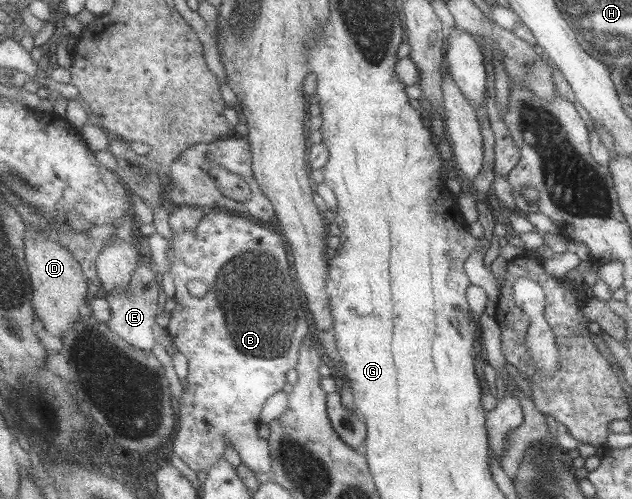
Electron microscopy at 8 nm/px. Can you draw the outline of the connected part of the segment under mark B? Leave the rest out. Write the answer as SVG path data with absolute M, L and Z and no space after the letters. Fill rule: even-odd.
M225 209L209 211L200 226L194 232L175 233L174 239L174 260L170 275L176 285L175 299L176 306L170 314L170 320L166 328L173 337L173 343L177 349L188 360L188 377L184 383L183 395L177 399L179 407L180 427L173 439L173 451L186 463L187 467L193 471L211 471L221 459L226 455L226 449L234 449L241 459L241 463L256 473L266 473L272 482L277 481L275 471L273 470L273 457L271 443L267 439L260 437L261 415L268 399L276 392L282 391L284 385L288 382L288 372L299 364L299 355L301 345L310 331L311 314L304 311L304 303L300 299L300 291L296 289L296 279L294 279L293 260L290 255L290 247L284 235L268 229L268 224L260 223L252 218L242 216L234 212L228 212ZM192 279L198 279L206 284L208 292L202 298L193 297L188 292L188 283Z

